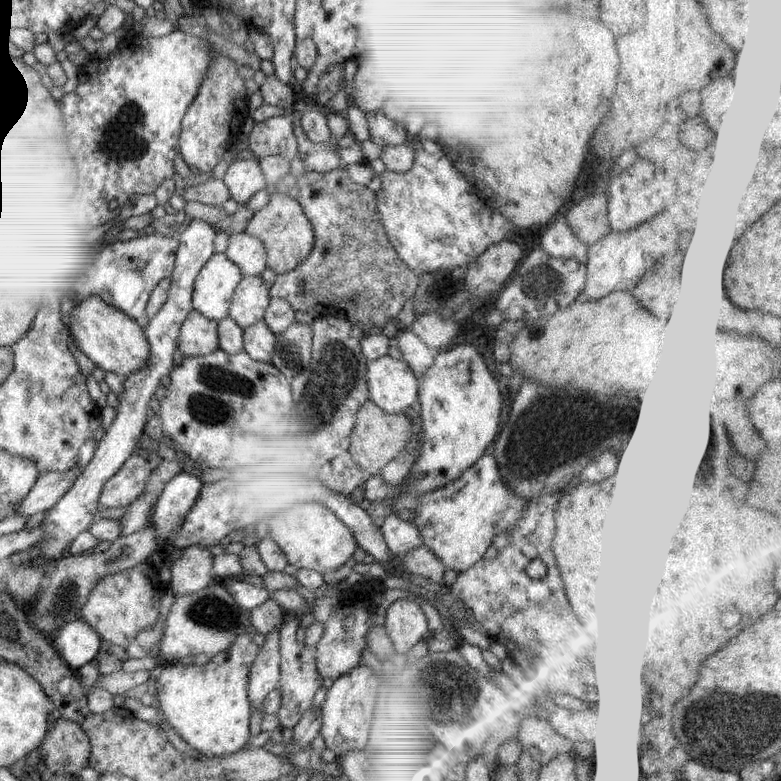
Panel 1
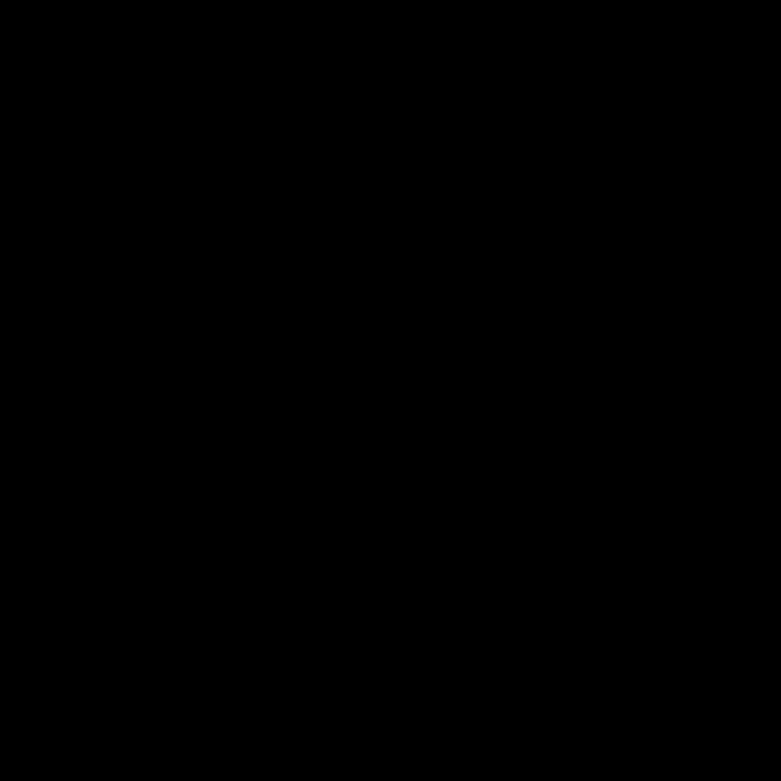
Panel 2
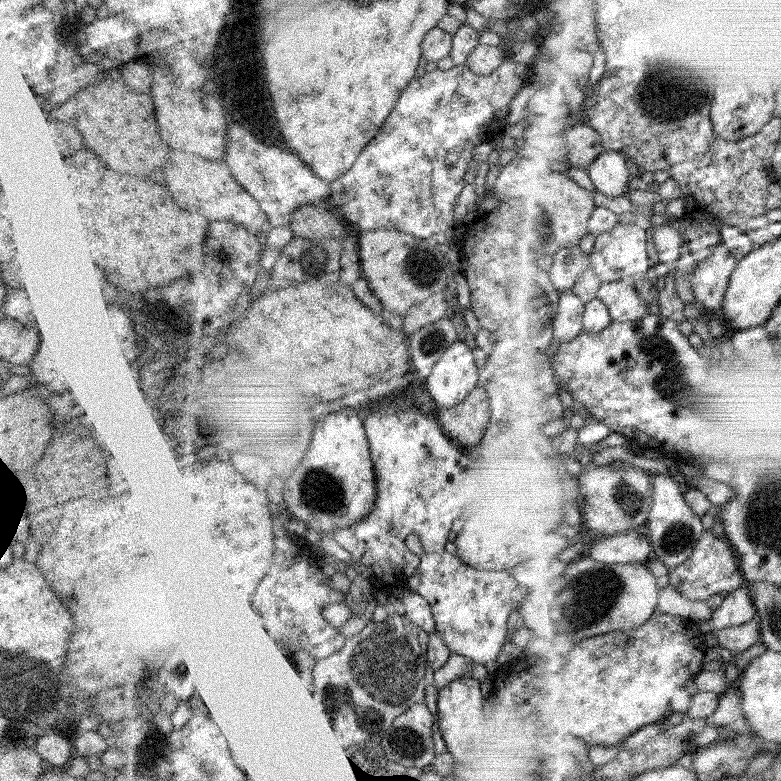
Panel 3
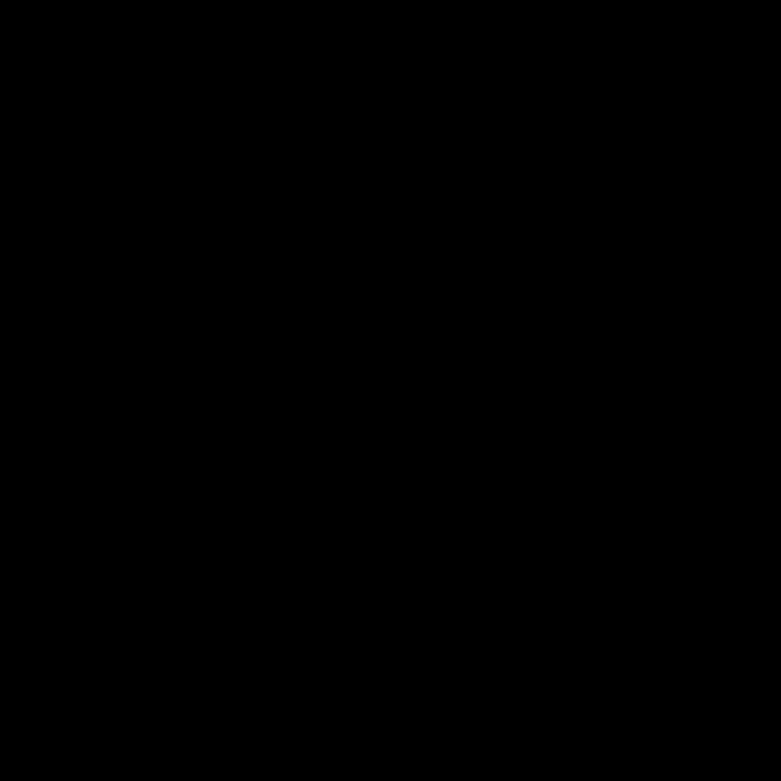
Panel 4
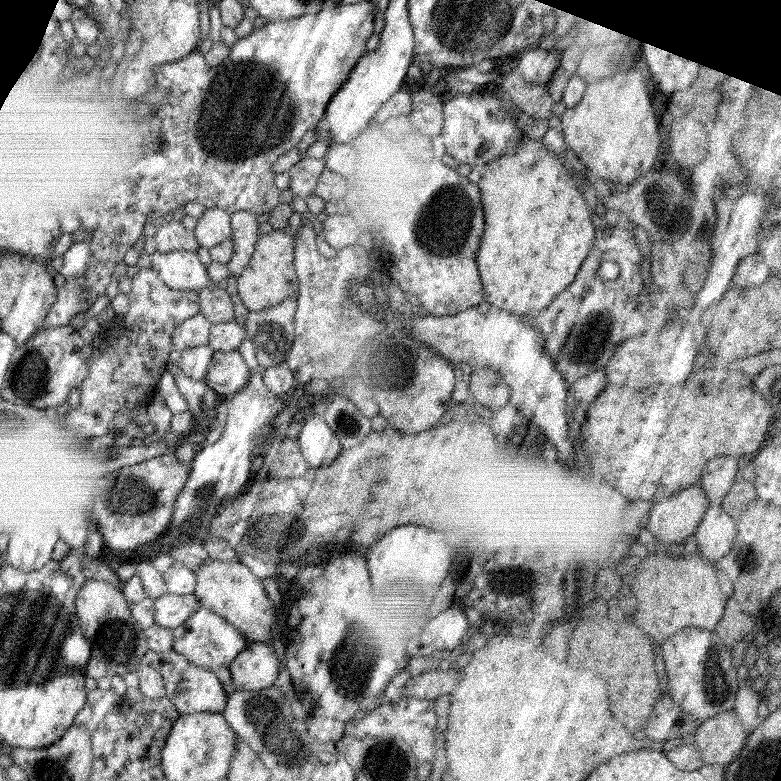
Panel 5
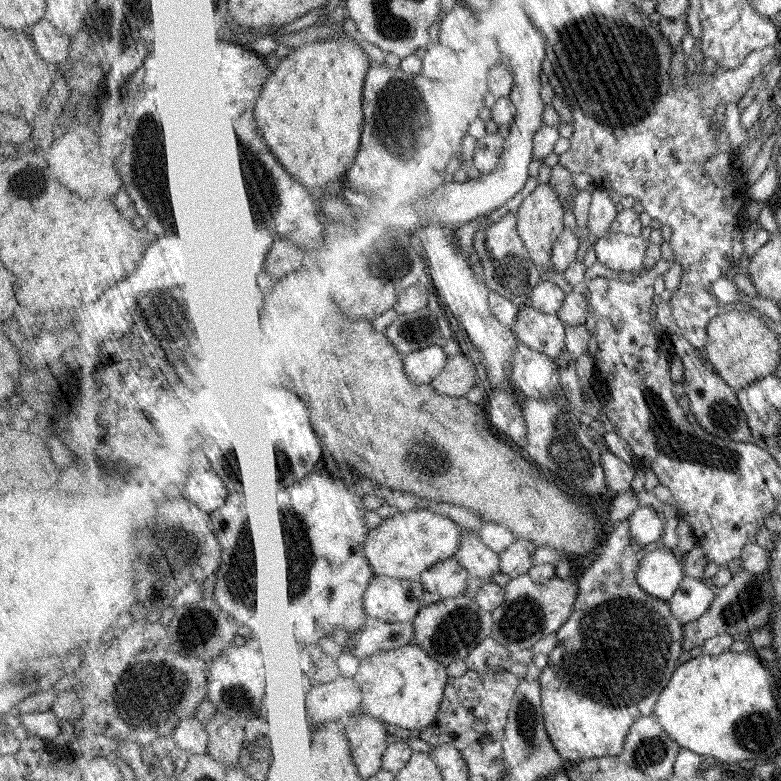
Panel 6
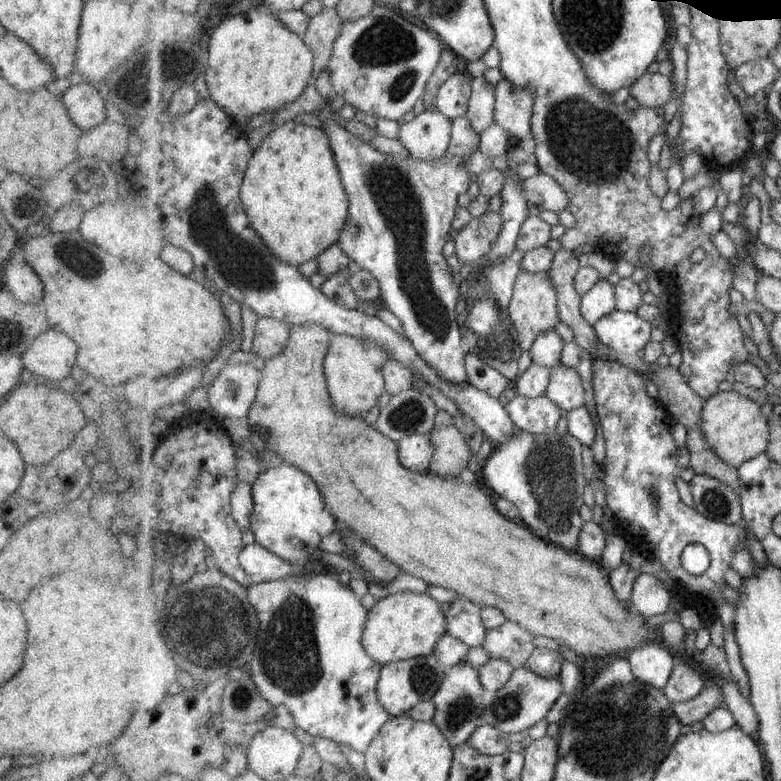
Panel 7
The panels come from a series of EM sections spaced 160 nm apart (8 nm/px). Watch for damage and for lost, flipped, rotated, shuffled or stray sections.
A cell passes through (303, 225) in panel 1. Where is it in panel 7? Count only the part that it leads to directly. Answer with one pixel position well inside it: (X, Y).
(535, 309)

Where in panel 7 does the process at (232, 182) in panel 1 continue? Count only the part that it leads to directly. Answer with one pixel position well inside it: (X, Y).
(602, 300)

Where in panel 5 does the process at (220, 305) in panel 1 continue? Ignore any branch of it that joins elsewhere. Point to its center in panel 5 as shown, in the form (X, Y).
(180, 270)

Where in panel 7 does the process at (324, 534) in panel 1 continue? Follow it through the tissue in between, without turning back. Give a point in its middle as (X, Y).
(403, 626)

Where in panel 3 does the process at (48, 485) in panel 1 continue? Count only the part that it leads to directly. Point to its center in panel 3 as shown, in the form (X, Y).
(645, 379)

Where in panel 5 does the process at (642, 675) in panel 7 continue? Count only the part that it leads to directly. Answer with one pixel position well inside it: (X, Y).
(30, 544)

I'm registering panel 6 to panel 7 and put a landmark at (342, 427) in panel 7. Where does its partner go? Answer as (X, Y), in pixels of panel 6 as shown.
(348, 345)

